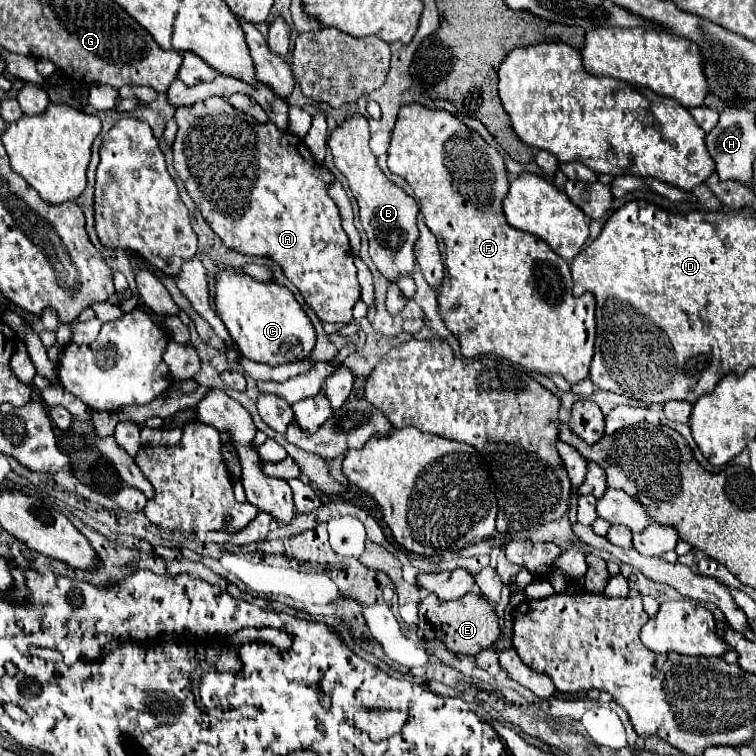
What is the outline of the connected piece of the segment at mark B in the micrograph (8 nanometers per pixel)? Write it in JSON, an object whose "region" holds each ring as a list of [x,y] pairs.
{"region":[[[350,112],[348,118],[330,134],[328,148],[332,150],[336,168],[348,178],[350,190],[360,206],[360,222],[370,240],[372,262],[388,280],[396,280],[398,274],[410,274],[416,266],[412,246],[418,238],[418,204],[400,186],[392,184],[380,170],[376,156],[368,146],[368,118],[360,112]]]}

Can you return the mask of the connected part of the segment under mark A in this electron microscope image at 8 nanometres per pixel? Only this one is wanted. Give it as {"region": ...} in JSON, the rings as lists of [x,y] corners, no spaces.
{"region":[[[206,98],[206,100],[198,102],[198,104],[192,104],[192,106],[180,106],[180,108],[176,108],[174,118],[176,118],[176,124],[178,124],[176,140],[174,140],[174,146],[172,146],[172,150],[174,150],[174,168],[176,168],[178,176],[182,178],[188,194],[196,196],[196,206],[198,206],[200,214],[206,218],[210,228],[222,238],[222,242],[226,246],[242,252],[242,254],[266,256],[266,258],[272,258],[276,264],[280,264],[284,268],[284,274],[288,276],[288,280],[302,292],[304,300],[312,306],[312,310],[318,314],[318,318],[322,322],[352,322],[352,306],[360,298],[360,288],[358,288],[358,280],[356,280],[354,258],[350,254],[350,242],[348,242],[346,232],[340,226],[338,206],[334,204],[334,200],[326,192],[326,186],[330,184],[332,174],[314,160],[314,156],[306,148],[304,140],[300,140],[298,136],[288,134],[288,132],[278,132],[272,122],[266,122],[266,124],[256,122],[250,114],[240,112],[238,108],[234,108],[224,98]]]}

